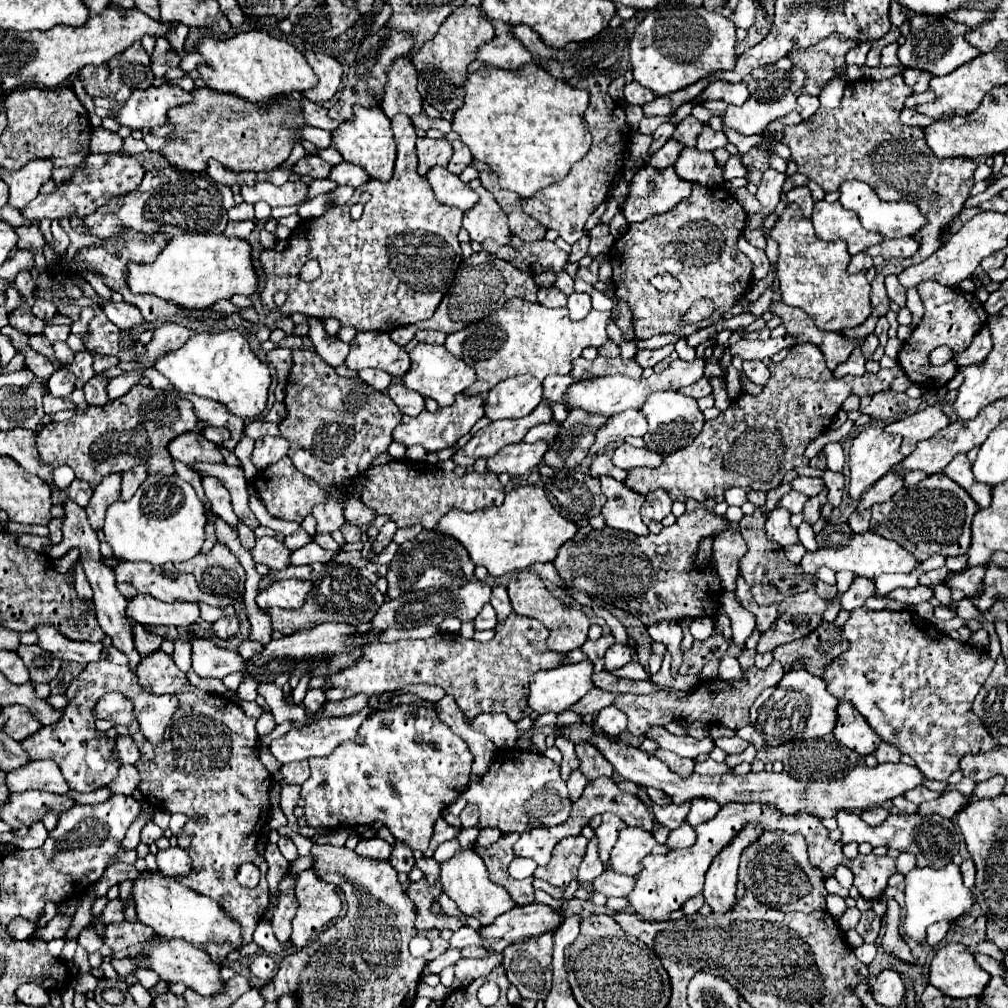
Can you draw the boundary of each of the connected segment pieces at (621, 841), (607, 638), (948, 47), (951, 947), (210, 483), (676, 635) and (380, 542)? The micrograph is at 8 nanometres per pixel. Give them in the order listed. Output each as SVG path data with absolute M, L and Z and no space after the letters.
M626 827L618 835L618 841L612 849L608 865L612 871L624 873L624 875L636 875L640 869L640 861L650 853L666 853L666 847L656 843L650 831Z
M608 633L608 635L602 635L602 637L596 639L596 641L586 641L586 643L582 645L582 653L586 655L586 659L596 661L598 657L604 657L604 653L606 653L606 649L608 649L610 645L614 645L614 637Z
M914 15L910 17L910 35L906 37L904 45L898 49L898 59L904 67L928 71L932 75L946 75L954 71L956 67L964 65L966 61L980 55L978 49L974 49L966 39L964 33L968 31L966 25L954 23L940 15Z
M946 943L930 963L930 985L956 999L980 995L988 979L990 973L974 961L962 943Z
M204 477L202 487L204 487L204 493L206 493L206 499L212 505L212 511L222 519L226 519L232 527L236 527L239 519L232 511L230 493L226 491L226 487L216 477Z
M660 621L648 627L650 637L662 643L672 656L671 673L674 677L678 674L678 669L682 662L682 652L680 650L683 638L682 628L678 621Z
M388 521L382 529L380 529L380 533L378 533L378 539L374 541L374 545L372 545L372 551L376 551L376 553L380 553L386 545L390 545L390 541L392 541L392 537L394 537L394 533L396 533L396 523L394 521Z

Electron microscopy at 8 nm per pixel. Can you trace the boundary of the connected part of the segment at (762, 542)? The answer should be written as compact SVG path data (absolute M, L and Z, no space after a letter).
M756 509L752 515L744 515L744 519L740 521L740 533L748 545L748 551L740 559L740 575L750 585L754 603L760 607L780 603L782 599L786 599L792 593L800 593L800 591L814 587L814 577L804 575L798 565L784 561L784 553L780 551L780 545L774 545L768 541L764 521L766 521L764 509Z

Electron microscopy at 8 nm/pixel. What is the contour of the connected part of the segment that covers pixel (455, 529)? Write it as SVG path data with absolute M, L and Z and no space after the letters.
M524 485L506 493L504 503L498 507L486 507L474 513L452 509L434 531L458 541L468 551L474 565L484 565L490 575L500 577L520 571L530 563L552 561L558 547L574 537L578 527L554 511L544 489Z

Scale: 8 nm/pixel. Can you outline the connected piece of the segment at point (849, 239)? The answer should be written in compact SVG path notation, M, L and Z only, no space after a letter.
M814 201L814 213L812 223L816 229L816 235L824 241L836 241L844 239L848 243L848 253L856 255L860 251L866 251L868 247L882 241L878 233L866 231L856 213L850 213L848 209L842 209L836 203L828 201Z

